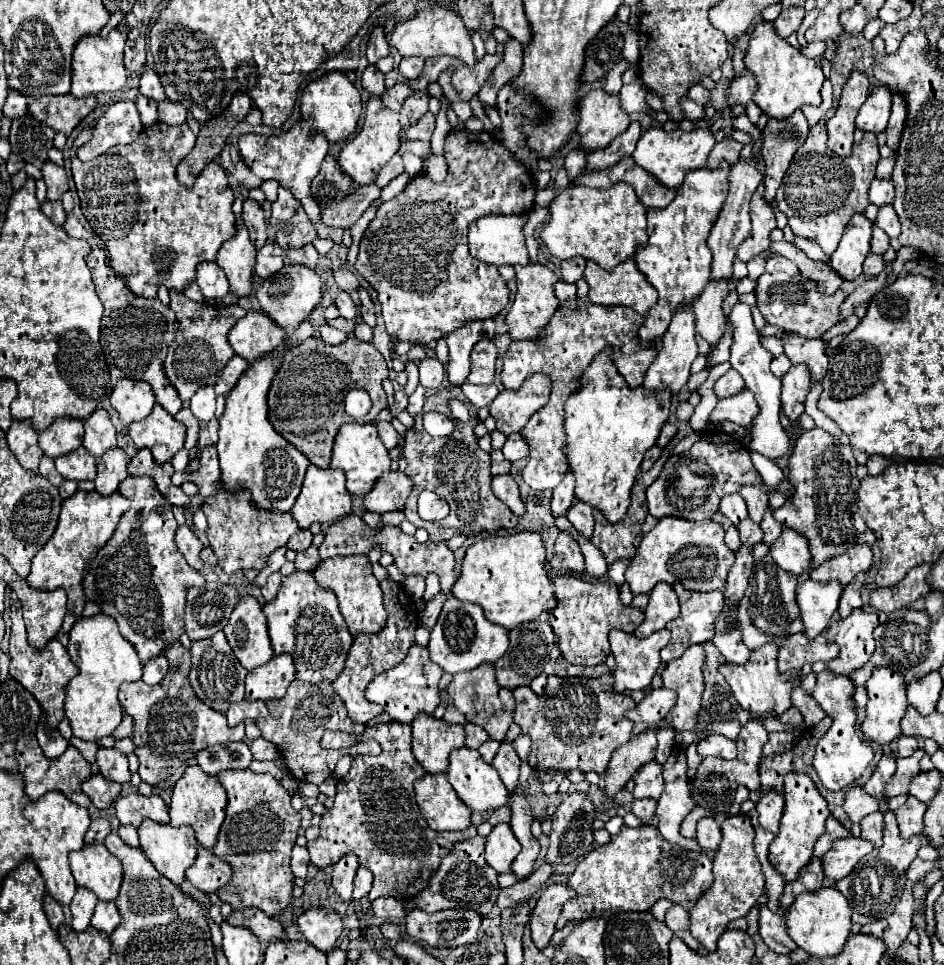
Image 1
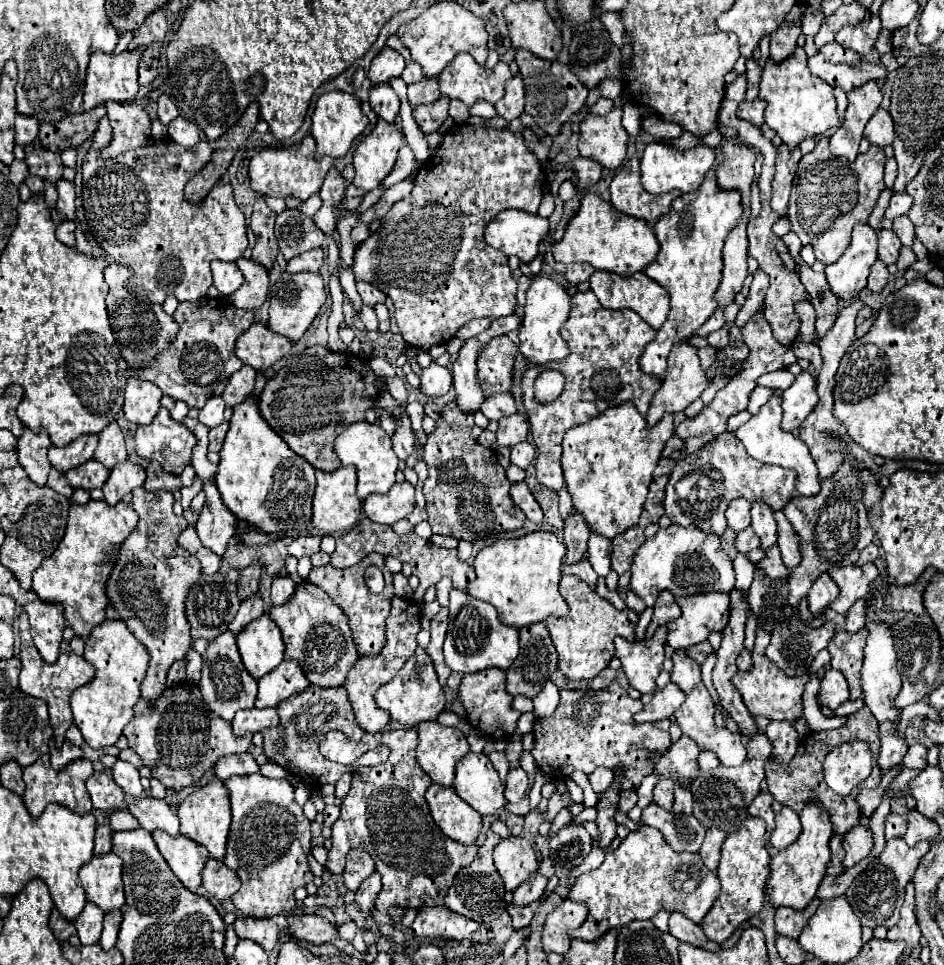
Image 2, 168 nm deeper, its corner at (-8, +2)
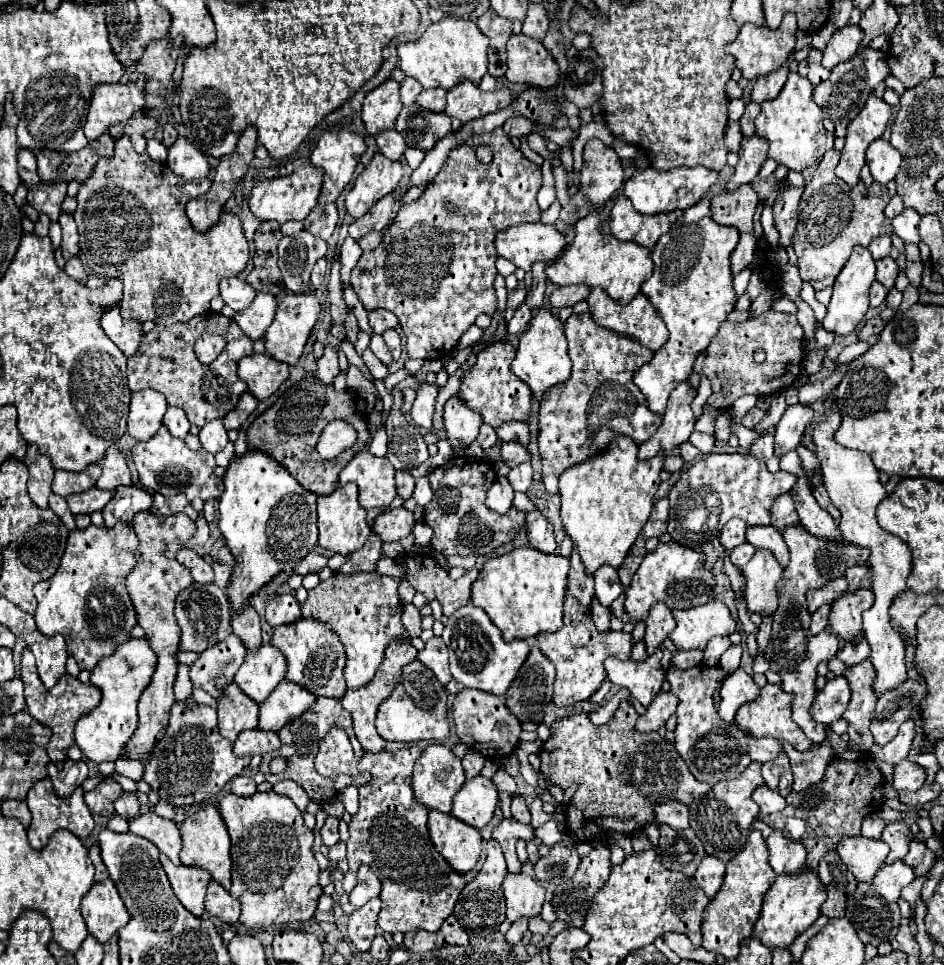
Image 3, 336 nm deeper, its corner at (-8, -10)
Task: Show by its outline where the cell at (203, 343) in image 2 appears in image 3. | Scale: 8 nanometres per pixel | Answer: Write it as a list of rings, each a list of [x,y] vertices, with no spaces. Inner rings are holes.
[[[206,311],[198,317],[192,317],[188,323],[174,325],[156,325],[150,333],[144,335],[136,357],[128,359],[128,387],[132,391],[154,389],[164,393],[168,405],[184,409],[188,421],[196,427],[202,427],[206,421],[222,419],[230,409],[236,407],[238,397],[246,391],[244,381],[236,373],[236,365],[244,355],[252,353],[252,339],[236,325],[234,319],[224,317],[222,313]],[[202,333],[216,333],[226,341],[222,353],[210,363],[204,365],[194,353],[194,343]]]

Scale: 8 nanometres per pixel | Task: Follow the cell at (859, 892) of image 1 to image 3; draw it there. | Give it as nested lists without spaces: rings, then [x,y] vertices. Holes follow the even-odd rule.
[[[896,861],[892,865],[882,865],[876,873],[876,877],[870,883],[858,883],[854,895],[848,901],[848,909],[846,909],[846,917],[852,921],[852,925],[858,931],[858,937],[862,939],[862,943],[872,943],[872,945],[880,945],[884,941],[892,941],[892,937],[896,937],[896,929],[900,925],[900,909],[898,909],[898,899],[900,899],[900,891],[910,885],[916,879],[916,873],[910,865],[906,865],[904,861]]]

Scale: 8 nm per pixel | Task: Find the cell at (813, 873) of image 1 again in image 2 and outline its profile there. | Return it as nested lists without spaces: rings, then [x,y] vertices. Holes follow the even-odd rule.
[[[814,899],[804,911],[780,907],[780,911],[776,911],[776,933],[790,939],[798,939],[798,935],[808,925],[808,919],[816,907],[818,907],[818,899]]]

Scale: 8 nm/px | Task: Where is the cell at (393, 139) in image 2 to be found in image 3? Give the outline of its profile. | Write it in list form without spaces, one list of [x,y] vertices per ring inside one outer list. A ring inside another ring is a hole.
[[[376,153],[370,165],[356,177],[354,187],[346,195],[348,213],[358,219],[384,195],[392,193],[402,179],[402,163],[390,161],[382,153]]]

